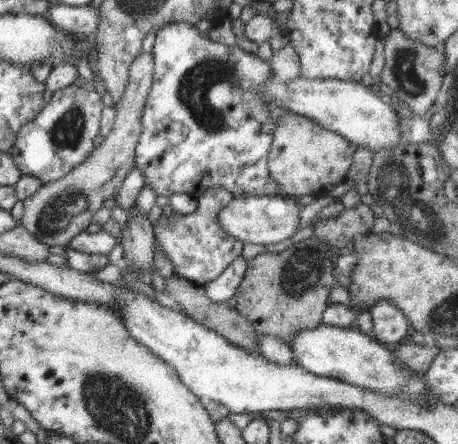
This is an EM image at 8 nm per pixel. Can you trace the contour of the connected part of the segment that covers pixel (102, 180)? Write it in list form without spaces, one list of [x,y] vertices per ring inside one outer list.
[[[141,52],[136,58],[133,58],[132,64],[129,68],[129,80],[124,94],[118,104],[115,104],[116,118],[112,130],[105,136],[103,143],[96,147],[89,158],[81,162],[66,176],[59,178],[57,181],[43,184],[32,196],[23,200],[24,211],[21,227],[25,228],[34,238],[40,242],[51,246],[68,245],[72,237],[80,234],[91,223],[92,215],[103,206],[106,206],[112,201],[112,195],[116,188],[118,188],[126,175],[131,172],[135,166],[135,148],[139,141],[141,133],[141,118],[143,108],[145,107],[148,93],[152,90],[154,84],[155,62],[152,53]]]

